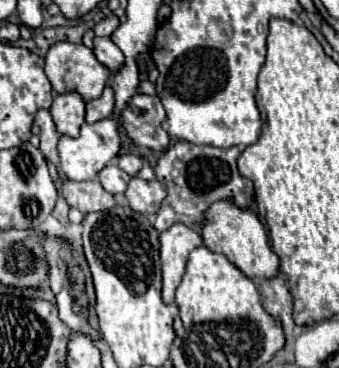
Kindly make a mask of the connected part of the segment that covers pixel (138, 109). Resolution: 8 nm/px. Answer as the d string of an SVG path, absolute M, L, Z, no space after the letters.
M135 94L129 106L123 110L123 128L127 130L129 138L139 144L147 146L151 150L165 150L169 146L169 134L163 130L161 122L165 120L165 110L159 96L147 96L147 94Z

